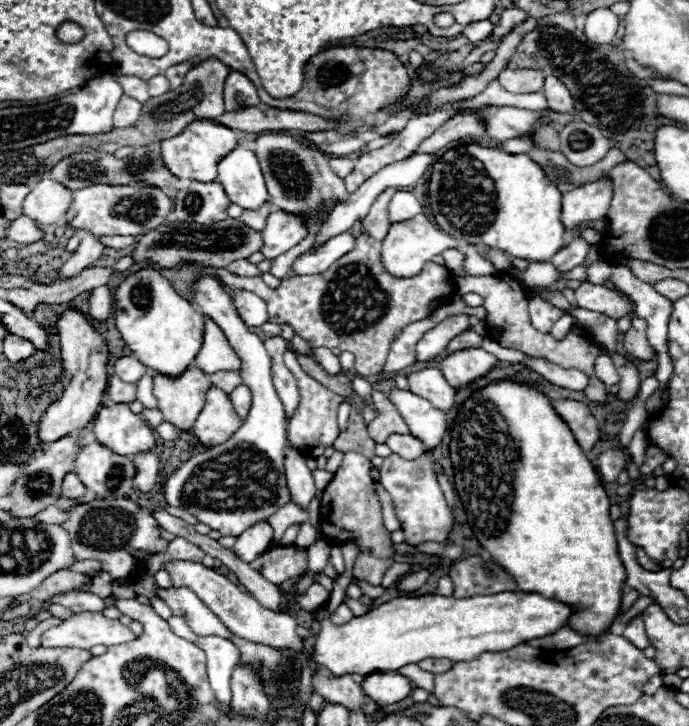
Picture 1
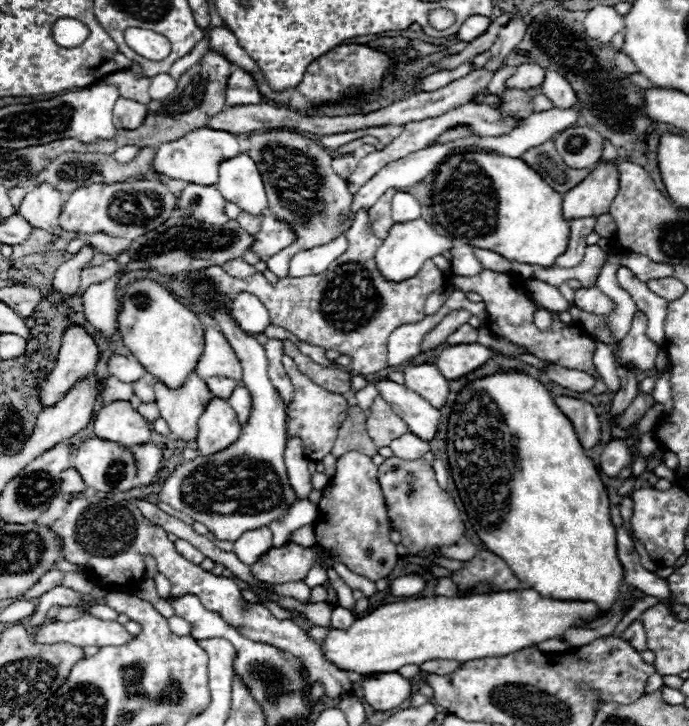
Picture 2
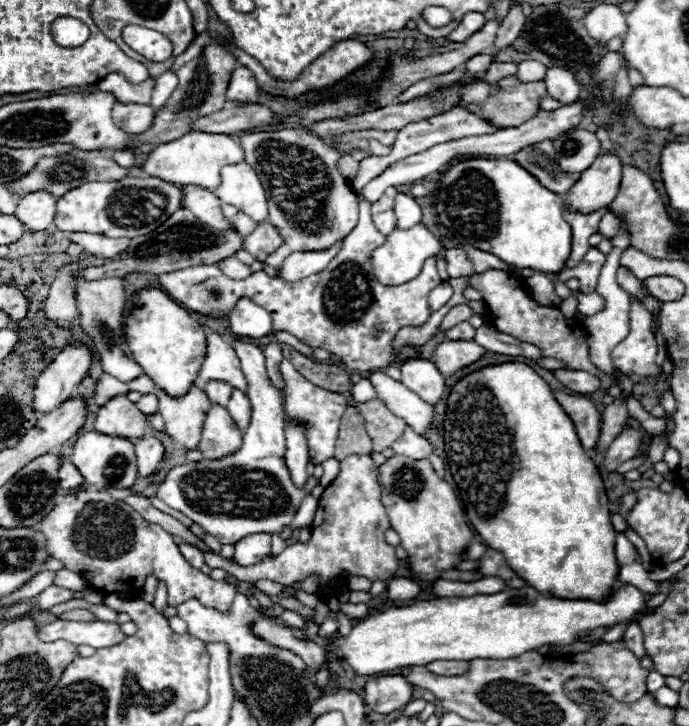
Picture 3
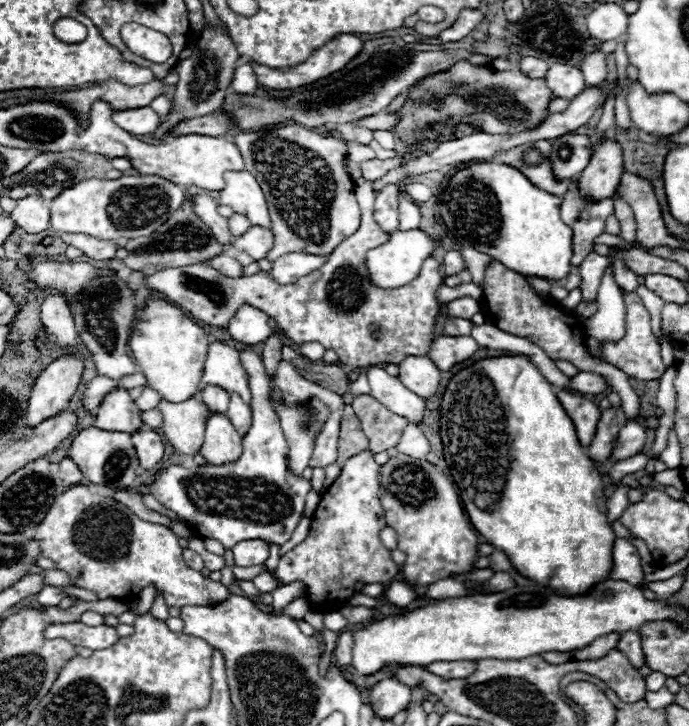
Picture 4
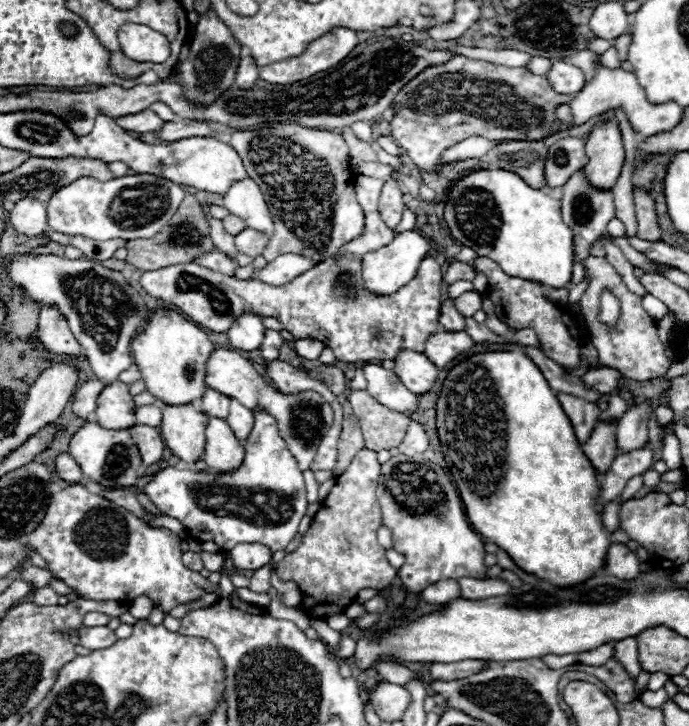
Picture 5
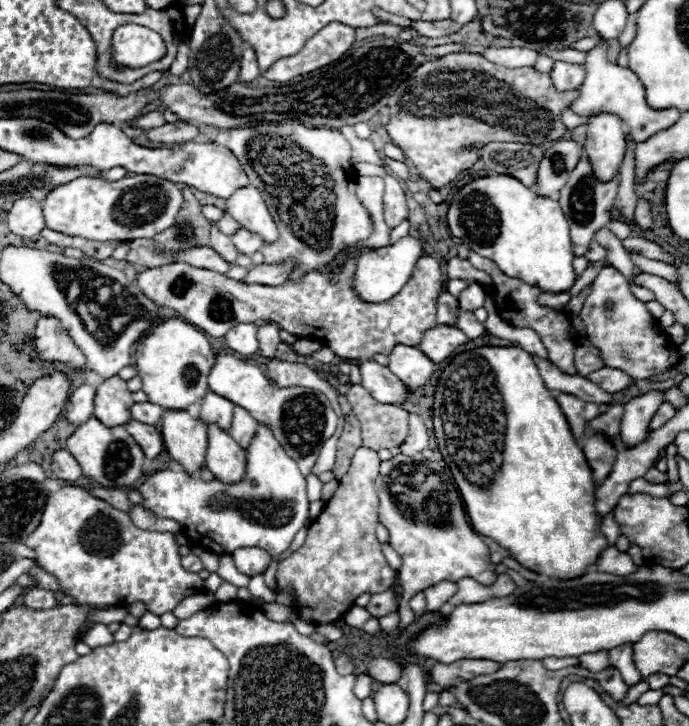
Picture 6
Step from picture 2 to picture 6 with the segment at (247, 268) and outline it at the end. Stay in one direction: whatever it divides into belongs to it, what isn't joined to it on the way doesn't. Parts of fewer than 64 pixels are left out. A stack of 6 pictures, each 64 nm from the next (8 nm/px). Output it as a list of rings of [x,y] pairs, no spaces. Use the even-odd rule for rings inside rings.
[[[194,248],[188,252],[182,252],[178,262],[186,262],[186,264],[194,264],[198,268],[210,268],[214,272],[222,272],[226,274],[230,270],[230,264],[226,260],[222,260],[222,256],[218,256],[218,252],[214,252],[212,248]]]

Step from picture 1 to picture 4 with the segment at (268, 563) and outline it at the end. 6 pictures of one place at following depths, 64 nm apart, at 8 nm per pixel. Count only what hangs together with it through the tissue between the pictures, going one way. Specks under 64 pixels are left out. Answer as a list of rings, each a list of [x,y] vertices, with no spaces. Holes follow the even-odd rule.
[[[370,450],[360,452],[360,454],[352,456],[350,460],[346,460],[340,476],[324,492],[324,496],[312,516],[312,526],[310,526],[308,538],[280,558],[280,562],[274,570],[274,578],[278,578],[284,584],[290,584],[296,580],[308,584],[308,598],[310,598],[312,606],[324,608],[324,610],[326,610],[326,606],[332,606],[334,602],[336,602],[336,608],[340,608],[344,602],[348,602],[348,598],[354,594],[354,584],[358,580],[362,580],[366,584],[372,584],[372,582],[390,584],[392,578],[398,574],[398,564],[394,564],[390,550],[384,548],[384,544],[380,542],[380,530],[386,528],[386,520],[384,520],[384,508],[378,498],[378,490],[380,490],[378,480],[380,480],[380,466],[374,462],[374,454]],[[202,550],[200,556],[202,556],[202,560],[204,560],[204,564],[206,564],[206,568],[208,568],[210,572],[212,572],[212,570],[222,570],[222,568],[226,566],[226,560],[224,560],[222,556],[210,554],[208,550]],[[232,566],[232,572],[234,572],[236,580],[254,580],[254,576],[260,574],[260,566],[250,566],[250,568]]]

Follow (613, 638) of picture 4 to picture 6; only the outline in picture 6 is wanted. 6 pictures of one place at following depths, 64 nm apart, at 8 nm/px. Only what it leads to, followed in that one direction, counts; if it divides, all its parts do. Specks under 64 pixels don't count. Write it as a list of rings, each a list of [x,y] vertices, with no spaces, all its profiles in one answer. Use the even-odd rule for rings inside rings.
[[[602,650],[602,652],[596,652],[596,654],[584,654],[580,658],[580,666],[582,668],[588,668],[592,672],[598,672],[598,670],[604,670],[608,666],[608,652]]]

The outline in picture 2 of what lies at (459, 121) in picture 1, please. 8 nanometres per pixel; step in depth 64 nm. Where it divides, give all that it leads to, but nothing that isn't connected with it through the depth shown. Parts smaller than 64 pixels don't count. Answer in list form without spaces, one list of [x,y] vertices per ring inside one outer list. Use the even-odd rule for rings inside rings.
[[[458,126],[458,128],[446,130],[444,136],[438,136],[438,140],[434,140],[434,144],[448,144],[448,142],[454,142],[454,140],[460,140],[460,138],[466,138],[466,136],[476,136],[476,134],[472,132],[472,128]]]

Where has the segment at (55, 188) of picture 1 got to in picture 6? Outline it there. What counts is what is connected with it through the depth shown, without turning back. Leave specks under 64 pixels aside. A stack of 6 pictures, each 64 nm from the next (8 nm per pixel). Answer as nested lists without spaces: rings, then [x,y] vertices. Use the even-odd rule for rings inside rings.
[[[20,198],[14,202],[12,210],[6,212],[8,228],[24,238],[38,236],[44,228],[44,216],[42,216],[42,204],[34,198]]]

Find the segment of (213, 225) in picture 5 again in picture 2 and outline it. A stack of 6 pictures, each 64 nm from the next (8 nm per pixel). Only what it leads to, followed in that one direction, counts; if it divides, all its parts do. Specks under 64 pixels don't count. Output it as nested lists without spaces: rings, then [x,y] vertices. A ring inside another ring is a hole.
[[[188,184],[186,190],[178,196],[178,212],[194,216],[204,224],[226,224],[228,216],[224,214],[226,200],[216,186]]]

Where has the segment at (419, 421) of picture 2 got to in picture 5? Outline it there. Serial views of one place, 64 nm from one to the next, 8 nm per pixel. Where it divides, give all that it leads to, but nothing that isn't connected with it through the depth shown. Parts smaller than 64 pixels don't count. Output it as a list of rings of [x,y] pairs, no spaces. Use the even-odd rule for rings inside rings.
[[[366,364],[364,376],[368,382],[368,392],[386,408],[394,408],[396,412],[406,412],[408,416],[418,408],[418,396],[404,388],[398,376],[378,364]]]

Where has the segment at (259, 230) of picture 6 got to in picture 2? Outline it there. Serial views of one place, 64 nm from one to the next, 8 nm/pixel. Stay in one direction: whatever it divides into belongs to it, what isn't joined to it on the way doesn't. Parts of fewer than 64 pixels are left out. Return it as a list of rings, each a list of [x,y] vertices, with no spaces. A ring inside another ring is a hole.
[[[240,152],[220,164],[218,190],[226,196],[226,202],[238,204],[244,212],[262,214],[268,208],[262,176],[248,152]]]

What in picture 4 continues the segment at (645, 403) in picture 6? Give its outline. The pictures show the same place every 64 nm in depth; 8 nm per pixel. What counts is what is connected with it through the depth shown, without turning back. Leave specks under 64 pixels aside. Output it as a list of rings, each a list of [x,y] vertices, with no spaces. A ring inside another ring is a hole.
[[[630,418],[622,426],[622,430],[618,432],[618,438],[616,438],[614,448],[612,448],[610,464],[616,464],[618,460],[624,460],[624,458],[630,458],[630,456],[642,452],[644,442],[646,442],[646,428],[644,428],[644,424],[640,420],[636,420],[636,418]]]

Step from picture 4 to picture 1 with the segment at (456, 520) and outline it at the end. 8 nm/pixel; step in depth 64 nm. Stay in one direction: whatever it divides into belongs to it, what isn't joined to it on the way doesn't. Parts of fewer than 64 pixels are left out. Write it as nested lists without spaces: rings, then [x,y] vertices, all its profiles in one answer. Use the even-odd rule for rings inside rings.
[[[390,454],[384,458],[384,464],[380,466],[378,482],[392,496],[394,512],[402,524],[404,534],[406,534],[406,544],[418,544],[424,540],[432,540],[432,542],[446,540],[446,536],[452,530],[454,516],[452,516],[452,512],[446,504],[446,498],[440,490],[440,484],[436,480],[434,470],[432,470],[430,458],[420,456],[416,460],[406,460],[398,454]]]

